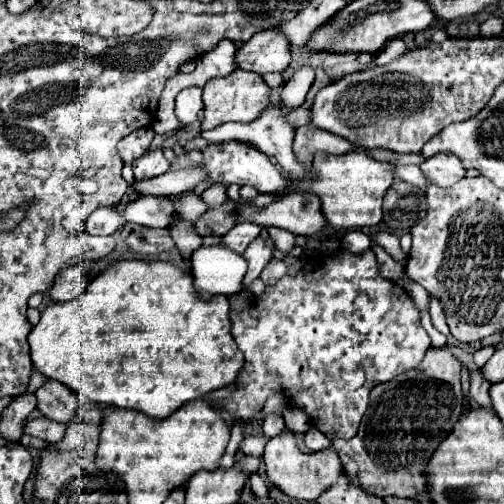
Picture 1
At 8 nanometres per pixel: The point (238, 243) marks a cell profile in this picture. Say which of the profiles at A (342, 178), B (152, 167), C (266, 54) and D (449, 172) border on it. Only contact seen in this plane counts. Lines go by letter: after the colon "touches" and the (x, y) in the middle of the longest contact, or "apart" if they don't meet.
A: apart
B: apart
C: apart
D: apart

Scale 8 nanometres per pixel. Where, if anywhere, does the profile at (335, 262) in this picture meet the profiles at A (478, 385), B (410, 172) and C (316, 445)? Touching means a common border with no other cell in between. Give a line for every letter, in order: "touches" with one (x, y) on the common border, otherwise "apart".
A: apart
B: apart
C: touches (322, 433)

